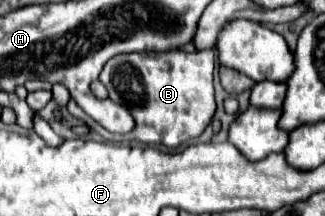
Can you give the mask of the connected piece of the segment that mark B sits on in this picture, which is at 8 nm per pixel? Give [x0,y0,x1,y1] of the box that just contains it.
[68,50,216,148]

